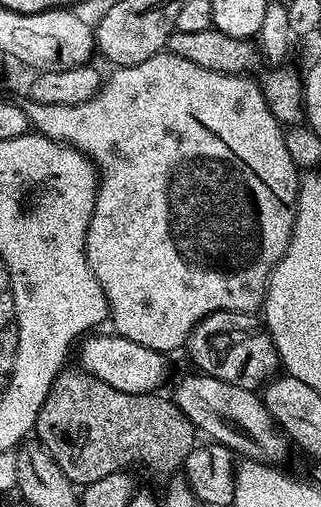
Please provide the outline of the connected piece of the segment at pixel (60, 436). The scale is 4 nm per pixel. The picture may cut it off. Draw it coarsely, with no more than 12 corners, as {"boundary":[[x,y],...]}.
{"boundary":[[62,369],[36,441],[78,487],[172,475],[195,428],[172,397]]}

